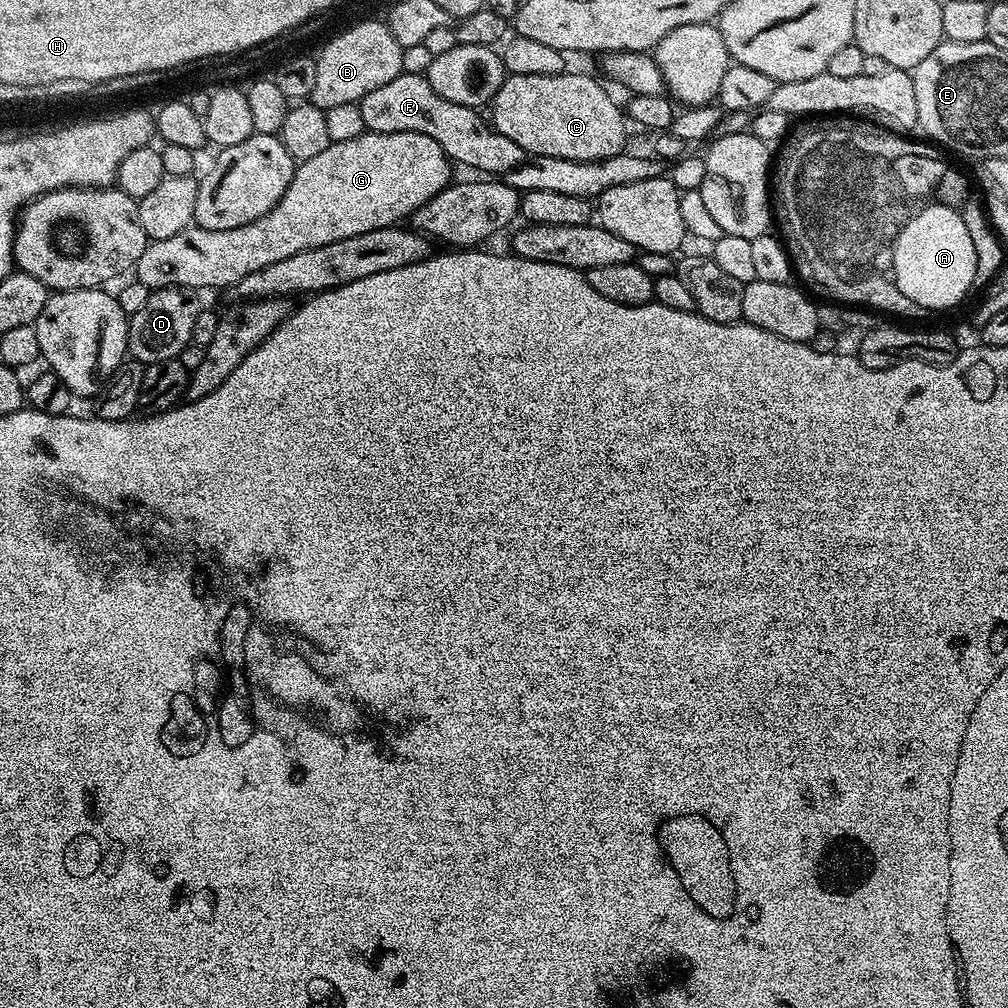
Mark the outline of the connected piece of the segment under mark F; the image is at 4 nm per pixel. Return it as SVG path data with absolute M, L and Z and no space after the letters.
M404 72L398 78L386 82L386 86L378 86L378 90L370 90L358 101L362 112L362 122L370 132L417 132L426 134L426 138L434 138L438 146L442 146L448 159L457 165L465 164L468 168L477 168L480 174L505 174L514 170L526 159L526 153L520 149L518 142L506 138L506 134L497 132L487 119L480 117L481 113L475 108L458 106L458 102L446 102L442 94L438 94L430 86L424 76L415 76L413 72Z

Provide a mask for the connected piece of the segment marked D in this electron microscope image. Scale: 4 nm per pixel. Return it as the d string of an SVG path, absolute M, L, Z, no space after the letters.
M169 286L149 291L146 306L131 313L128 321L128 356L147 366L154 362L177 359L187 344L193 343L200 304L195 291Z

